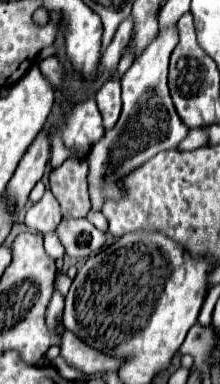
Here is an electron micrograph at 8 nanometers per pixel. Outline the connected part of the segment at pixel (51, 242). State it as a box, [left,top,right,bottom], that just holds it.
[45,234,65,258]

